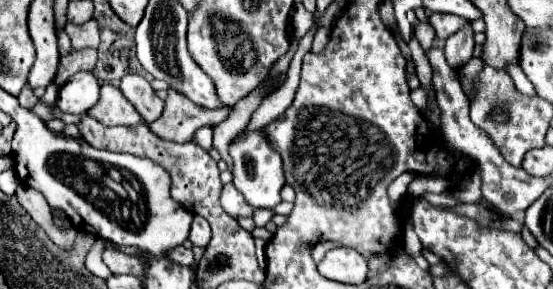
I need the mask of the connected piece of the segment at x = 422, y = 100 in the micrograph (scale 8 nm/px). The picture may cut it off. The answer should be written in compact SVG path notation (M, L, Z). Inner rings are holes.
M424 87L412 90L410 93L413 104L420 110L424 111L428 108L428 93Z

